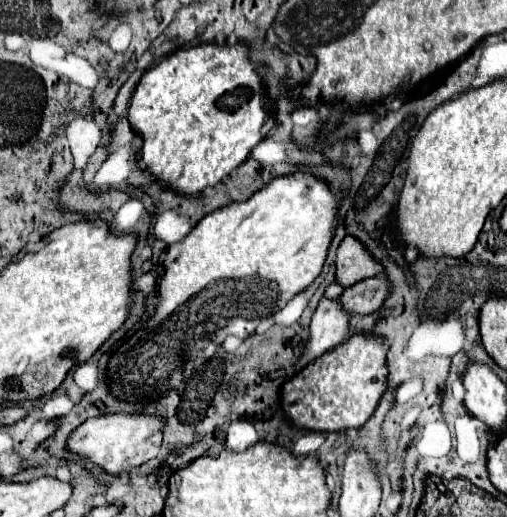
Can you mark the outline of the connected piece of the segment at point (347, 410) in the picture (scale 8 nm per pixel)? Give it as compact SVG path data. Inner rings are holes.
M355 332L339 346L303 366L283 386L285 416L309 430L345 430L361 428L375 412L387 384L389 340L375 332Z

